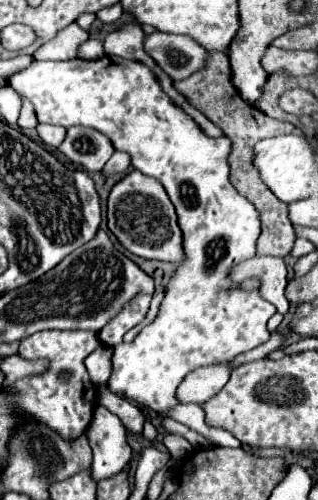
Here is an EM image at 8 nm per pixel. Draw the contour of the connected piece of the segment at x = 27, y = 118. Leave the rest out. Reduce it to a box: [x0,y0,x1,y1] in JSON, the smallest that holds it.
[19,97,37,127]

